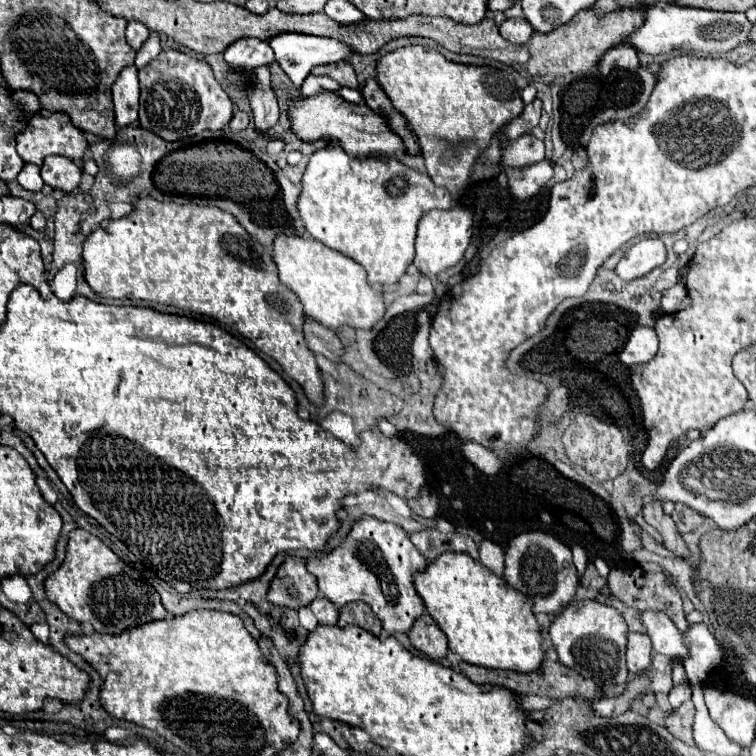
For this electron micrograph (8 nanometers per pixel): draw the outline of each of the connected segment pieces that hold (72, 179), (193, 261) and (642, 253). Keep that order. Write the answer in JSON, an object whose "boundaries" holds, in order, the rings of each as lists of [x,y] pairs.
{"boundaries":[[[[48,156],[42,164],[42,176],[44,184],[48,184],[50,188],[70,194],[80,184],[82,168],[64,156]]],[[[144,196],[134,204],[134,212],[120,220],[110,220],[106,228],[96,228],[84,242],[84,278],[90,288],[102,298],[134,298],[192,310],[214,318],[220,324],[234,328],[248,338],[258,350],[272,356],[282,370],[296,380],[306,398],[320,406],[324,404],[324,382],[316,364],[314,352],[304,340],[306,314],[298,296],[278,278],[278,268],[264,248],[240,226],[240,222],[220,208],[198,204],[170,204]]],[[[660,238],[637,240],[628,250],[616,266],[616,272],[622,280],[644,276],[656,266],[662,266],[666,260],[666,246]]]]}

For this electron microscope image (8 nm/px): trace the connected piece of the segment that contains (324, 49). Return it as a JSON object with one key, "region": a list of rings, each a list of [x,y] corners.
{"region":[[[290,32],[272,38],[270,46],[276,54],[276,62],[290,76],[296,90],[300,90],[304,78],[310,74],[310,68],[336,62],[336,58],[348,60],[352,54],[356,54],[340,40]]]}

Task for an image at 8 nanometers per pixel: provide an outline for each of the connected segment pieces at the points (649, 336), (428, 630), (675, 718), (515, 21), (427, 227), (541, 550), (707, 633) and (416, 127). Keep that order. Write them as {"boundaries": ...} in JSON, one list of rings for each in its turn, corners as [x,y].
{"boundaries":[[[[636,325],[620,352],[620,360],[626,366],[646,364],[656,356],[656,352],[658,352],[658,337],[654,328]]],[[[424,612],[408,630],[408,638],[412,642],[412,646],[420,652],[424,652],[426,656],[438,660],[444,658],[448,652],[446,646],[446,636],[444,632],[436,626],[436,622],[432,620],[432,616],[428,612]]],[[[686,700],[684,704],[680,704],[680,708],[676,708],[672,714],[666,716],[666,728],[680,740],[684,740],[686,744],[694,744],[692,738],[692,724],[694,724],[694,704],[692,700]]],[[[508,18],[500,24],[500,34],[502,34],[502,38],[506,38],[512,44],[524,44],[532,38],[534,28],[524,18]]],[[[456,206],[450,210],[432,210],[432,212],[424,214],[418,224],[418,236],[416,236],[414,264],[418,266],[418,270],[428,278],[436,278],[438,272],[456,266],[462,260],[462,256],[472,240],[472,224],[474,224],[474,220],[472,220],[470,210],[466,210],[462,206]]],[[[530,530],[508,540],[504,550],[504,578],[508,584],[534,600],[534,614],[558,614],[574,600],[578,588],[578,574],[572,562],[570,548],[554,534]]],[[[692,624],[688,632],[684,632],[684,642],[692,656],[684,660],[684,670],[692,684],[700,684],[722,660],[722,646],[714,638],[714,632],[708,624]]],[[[404,46],[380,58],[378,62],[378,84],[384,88],[392,104],[406,116],[408,126],[416,134],[422,156],[428,168],[428,176],[436,186],[450,190],[454,198],[460,198],[462,190],[470,184],[476,162],[482,152],[490,146],[492,136],[498,136],[502,128],[522,114],[524,102],[514,86],[514,78],[490,66],[466,66],[446,60],[440,52],[428,50],[422,46]]]]}

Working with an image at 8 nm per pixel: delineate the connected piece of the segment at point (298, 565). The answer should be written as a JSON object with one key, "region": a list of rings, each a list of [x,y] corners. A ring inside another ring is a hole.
{"region":[[[288,554],[270,582],[266,600],[276,606],[298,610],[302,606],[308,606],[316,598],[316,594],[318,594],[316,580],[306,570],[306,564]]]}

